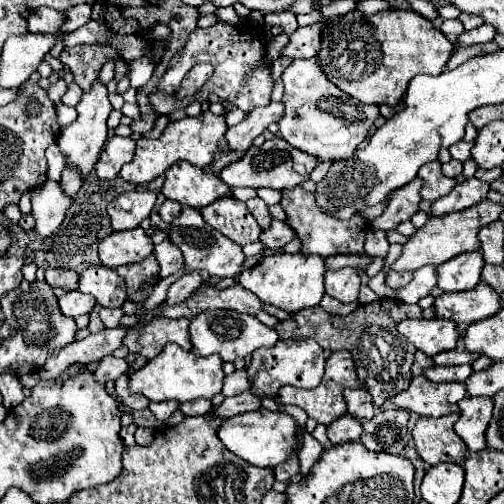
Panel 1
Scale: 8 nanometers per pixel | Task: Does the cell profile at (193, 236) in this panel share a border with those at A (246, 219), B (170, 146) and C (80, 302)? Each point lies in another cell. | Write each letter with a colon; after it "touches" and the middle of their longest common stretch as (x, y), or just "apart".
A: touches (218, 230)
B: apart
C: apart

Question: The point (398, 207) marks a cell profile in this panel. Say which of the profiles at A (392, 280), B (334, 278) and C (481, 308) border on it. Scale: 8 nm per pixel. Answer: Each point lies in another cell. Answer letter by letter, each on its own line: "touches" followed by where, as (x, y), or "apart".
A: apart
B: apart
C: apart

